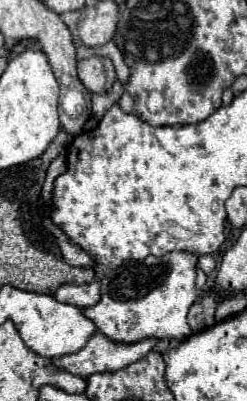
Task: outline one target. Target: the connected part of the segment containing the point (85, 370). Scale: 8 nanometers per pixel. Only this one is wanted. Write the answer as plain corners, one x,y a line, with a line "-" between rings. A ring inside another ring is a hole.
97,332
87,342
85,348
57,358
57,360
53,360
53,364
65,368
67,372
71,372
75,376
89,378
95,372
121,370
121,368
141,360
147,352
153,350
153,346
157,342
159,342
157,338
147,338
147,340
133,342
133,344
121,344
121,342
115,342
107,336
103,336
101,332

